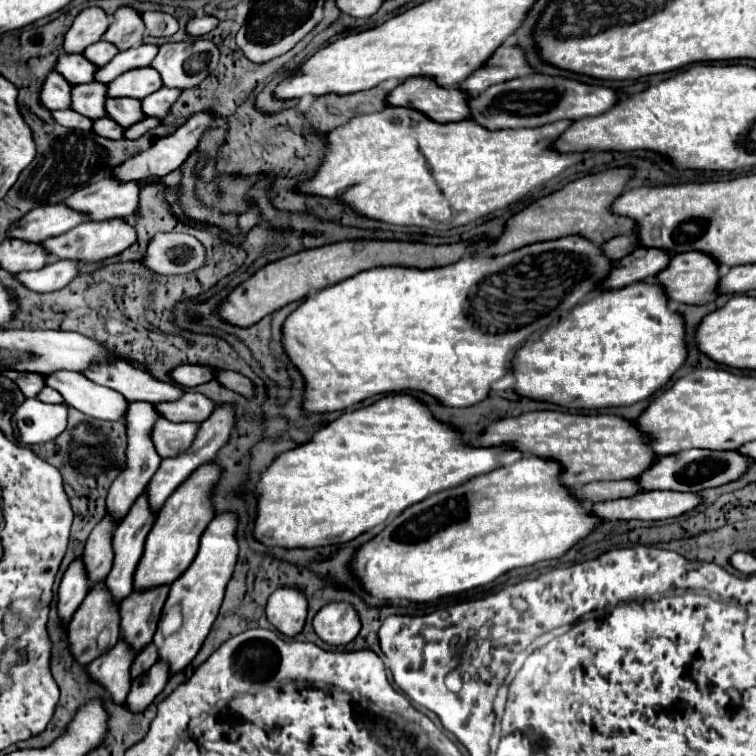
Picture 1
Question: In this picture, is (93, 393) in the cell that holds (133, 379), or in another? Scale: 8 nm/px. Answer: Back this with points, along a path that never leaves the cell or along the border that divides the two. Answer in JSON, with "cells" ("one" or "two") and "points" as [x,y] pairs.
{"cells":"two","points":[[84,373],[92,382],[120,392],[120,394],[126,397],[126,400],[129,400],[129,403]]}

